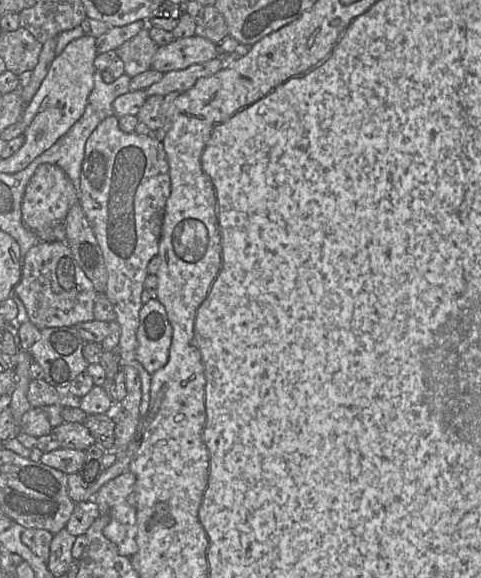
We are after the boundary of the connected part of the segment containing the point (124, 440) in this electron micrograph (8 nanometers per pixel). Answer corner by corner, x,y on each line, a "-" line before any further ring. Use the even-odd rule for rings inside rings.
115,115
102,120
89,136
85,145
78,184
78,203
81,205
102,250
107,270
107,287
104,293
114,308
115,321
121,329
117,353
120,357
120,369
125,374
126,396
121,402
114,402
112,411
112,420
115,422
115,443
111,451
115,453
124,451
139,432
142,389
140,375
134,367
134,363
136,361
140,309
143,305
141,295
144,290
145,279
148,276
148,263
159,251
165,205
169,195
169,163
163,143
157,140
153,134
124,133
120,129
118,118

